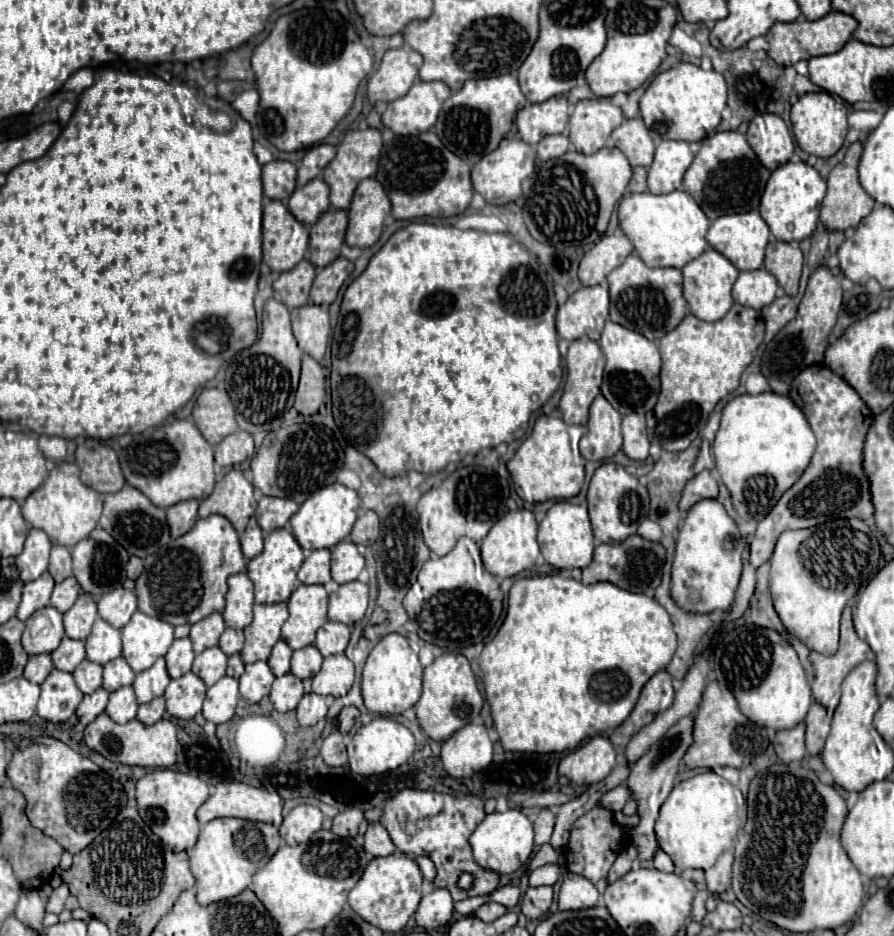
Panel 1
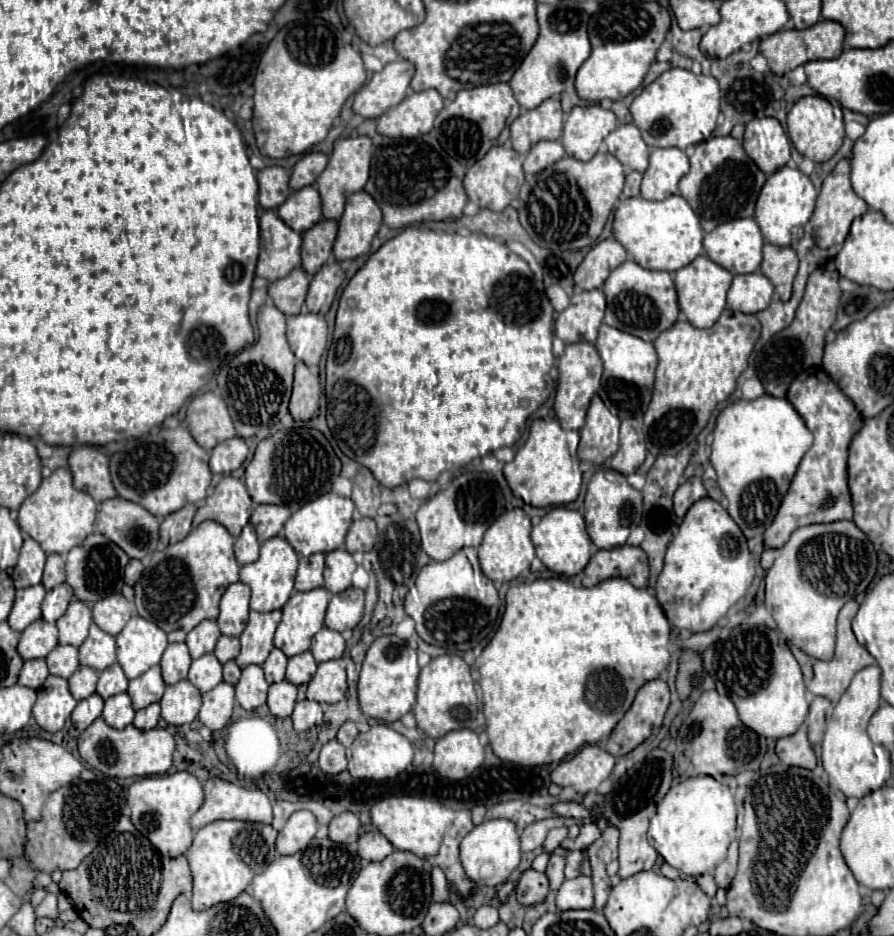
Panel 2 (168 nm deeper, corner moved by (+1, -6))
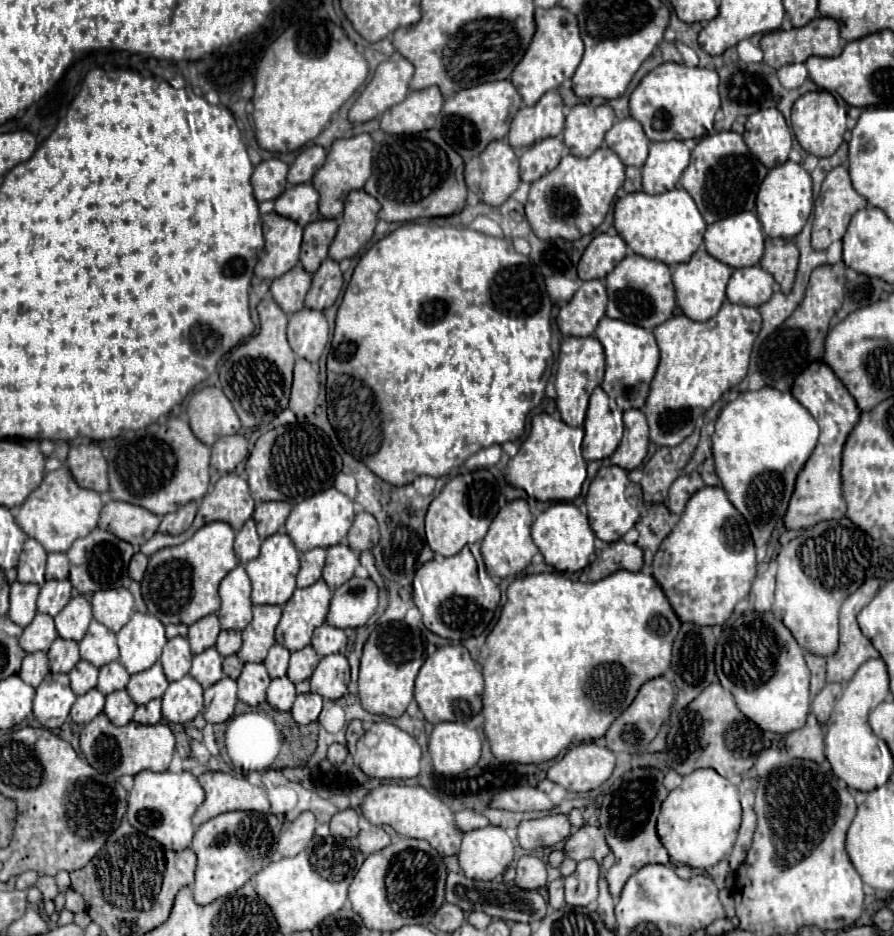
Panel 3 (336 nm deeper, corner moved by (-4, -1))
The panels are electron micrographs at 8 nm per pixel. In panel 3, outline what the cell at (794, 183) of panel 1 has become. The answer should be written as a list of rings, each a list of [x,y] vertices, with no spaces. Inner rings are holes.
[[[791,160],[769,170],[757,192],[757,216],[763,232],[771,238],[793,238],[805,226],[813,210],[813,182],[809,172]]]

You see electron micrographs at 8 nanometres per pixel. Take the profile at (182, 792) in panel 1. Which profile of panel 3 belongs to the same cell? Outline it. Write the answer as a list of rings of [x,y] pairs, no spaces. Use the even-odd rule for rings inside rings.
[[[139,772],[135,776],[135,784],[129,792],[129,808],[127,820],[141,830],[143,834],[151,836],[159,844],[171,850],[185,850],[189,848],[195,828],[191,824],[191,816],[205,800],[205,792],[199,780],[191,772]]]

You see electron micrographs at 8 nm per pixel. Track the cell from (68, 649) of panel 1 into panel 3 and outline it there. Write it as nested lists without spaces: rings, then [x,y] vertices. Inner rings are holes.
[[[57,638],[49,652],[49,666],[51,666],[51,672],[69,672],[79,660],[79,644],[75,640],[65,640],[65,638]]]

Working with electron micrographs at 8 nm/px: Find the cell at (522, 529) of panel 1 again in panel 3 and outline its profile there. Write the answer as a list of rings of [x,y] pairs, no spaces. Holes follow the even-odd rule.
[[[513,500],[497,512],[495,520],[489,526],[487,536],[481,542],[481,554],[483,554],[487,572],[491,576],[505,578],[525,570],[531,564],[531,558],[539,552],[531,538],[531,524],[533,524],[533,514],[529,512],[529,504],[525,500]]]

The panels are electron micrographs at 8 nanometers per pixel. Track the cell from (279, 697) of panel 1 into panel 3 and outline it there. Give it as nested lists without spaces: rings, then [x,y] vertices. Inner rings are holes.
[[[287,676],[271,680],[267,688],[267,702],[271,704],[273,710],[291,710],[295,698],[297,698],[295,684]]]

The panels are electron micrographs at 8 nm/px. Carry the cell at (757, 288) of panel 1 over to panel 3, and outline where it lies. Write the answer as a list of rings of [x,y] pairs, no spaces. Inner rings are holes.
[[[761,266],[737,268],[727,284],[727,300],[743,306],[761,306],[773,296],[775,280]]]

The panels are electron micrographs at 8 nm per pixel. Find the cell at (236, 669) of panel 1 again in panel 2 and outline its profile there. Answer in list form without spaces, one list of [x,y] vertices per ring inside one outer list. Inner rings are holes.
[[[234,661],[224,663],[224,681],[230,685],[236,685],[240,679],[240,667]]]

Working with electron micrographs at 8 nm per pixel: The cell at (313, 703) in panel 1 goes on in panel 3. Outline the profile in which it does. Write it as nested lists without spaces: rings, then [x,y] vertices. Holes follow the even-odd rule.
[[[299,694],[293,708],[291,708],[291,714],[293,714],[293,720],[297,724],[309,724],[309,722],[315,722],[319,718],[319,712],[321,712],[321,696],[319,694]]]

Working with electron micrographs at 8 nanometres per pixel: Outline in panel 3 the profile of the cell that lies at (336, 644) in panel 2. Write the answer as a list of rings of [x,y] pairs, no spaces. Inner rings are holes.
[[[321,624],[319,628],[315,628],[313,638],[311,638],[311,646],[315,648],[315,652],[323,658],[335,652],[345,652],[347,648],[347,636],[341,628],[333,628],[329,624]]]

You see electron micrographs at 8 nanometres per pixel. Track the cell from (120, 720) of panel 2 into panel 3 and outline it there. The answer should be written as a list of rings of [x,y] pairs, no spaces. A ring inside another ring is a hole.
[[[117,690],[117,692],[111,692],[107,696],[107,704],[105,704],[105,714],[107,718],[113,722],[113,724],[129,724],[133,720],[133,714],[135,714],[135,702],[133,698],[129,696],[127,690]]]

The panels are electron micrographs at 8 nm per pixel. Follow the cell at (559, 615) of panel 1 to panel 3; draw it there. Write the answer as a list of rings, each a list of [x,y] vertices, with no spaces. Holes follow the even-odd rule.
[[[538,552],[533,556],[531,564],[525,570],[508,577],[515,578],[511,582],[511,586],[507,588],[507,602],[501,610],[501,618],[497,622],[497,626],[491,630],[491,634],[487,636],[485,648],[487,648],[487,656],[483,660],[483,678],[485,678],[485,692],[483,692],[483,718],[485,718],[485,734],[487,740],[491,744],[491,752],[495,754],[497,760],[501,762],[519,762],[519,764],[541,764],[547,760],[557,758],[563,750],[577,746],[581,742],[591,742],[597,738],[603,738],[605,732],[609,730],[609,726],[613,724],[613,720],[629,708],[629,704],[633,702],[635,694],[639,692],[639,688],[651,680],[661,676],[669,664],[671,664],[671,646],[673,640],[679,632],[679,618],[675,616],[671,604],[667,602],[663,590],[655,584],[655,580],[651,576],[645,576],[643,572],[627,572],[627,570],[619,570],[613,572],[611,576],[603,578],[603,580],[589,580],[590,564],[577,572],[558,572],[553,566],[548,565],[543,558],[543,554]]]

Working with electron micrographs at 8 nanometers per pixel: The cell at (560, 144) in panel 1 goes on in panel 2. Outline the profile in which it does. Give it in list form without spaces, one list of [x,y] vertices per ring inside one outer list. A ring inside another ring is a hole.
[[[540,141],[532,145],[528,155],[524,157],[522,167],[526,175],[532,175],[532,173],[540,173],[542,169],[554,165],[562,157],[564,157],[564,149],[560,141]]]

